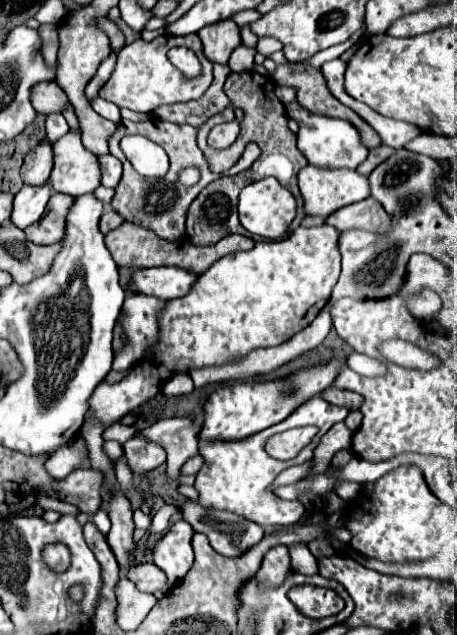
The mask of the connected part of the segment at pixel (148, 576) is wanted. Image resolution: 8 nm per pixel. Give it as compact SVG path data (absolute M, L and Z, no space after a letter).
M141 563L133 567L133 571L129 571L127 577L135 583L139 591L145 591L145 593L155 593L155 591L169 593L173 587L169 585L167 575L155 563Z

